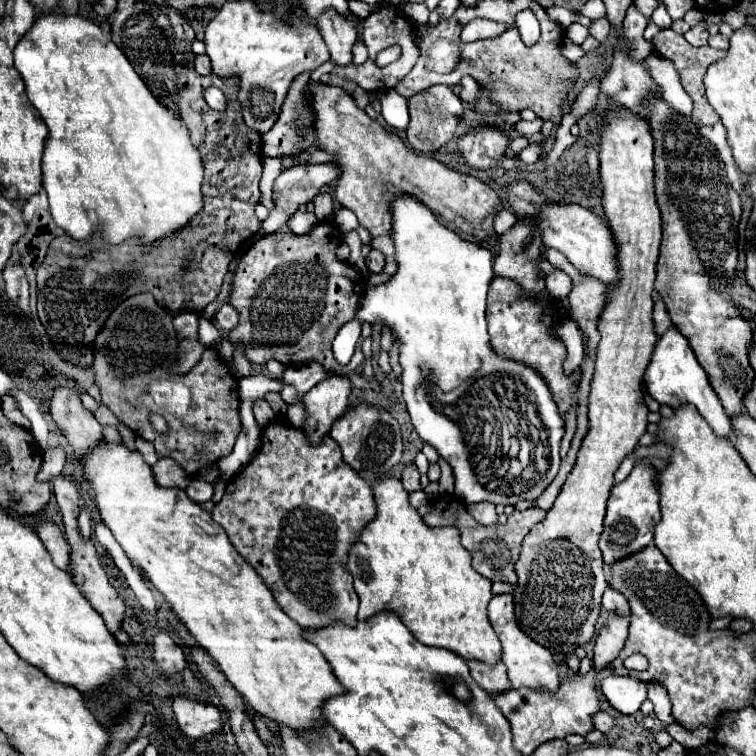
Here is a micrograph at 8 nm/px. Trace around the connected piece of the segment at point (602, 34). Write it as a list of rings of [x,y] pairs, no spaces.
[[[595,19],[589,27],[589,35],[595,37],[599,43],[603,43],[609,37],[609,29],[611,29],[611,23],[607,19]]]

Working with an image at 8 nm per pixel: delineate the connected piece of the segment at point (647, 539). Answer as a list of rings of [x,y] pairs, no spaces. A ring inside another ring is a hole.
[[[635,465],[631,475],[613,487],[609,503],[607,503],[607,517],[605,527],[599,539],[599,549],[603,553],[605,565],[613,565],[615,561],[627,559],[653,541],[653,529],[661,519],[659,511],[659,491],[655,481],[655,469],[651,465]]]

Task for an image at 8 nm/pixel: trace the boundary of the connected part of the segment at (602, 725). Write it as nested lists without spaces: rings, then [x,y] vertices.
[[[599,711],[599,713],[593,715],[593,727],[599,729],[601,733],[607,733],[607,731],[613,727],[613,717],[609,717],[607,713]]]

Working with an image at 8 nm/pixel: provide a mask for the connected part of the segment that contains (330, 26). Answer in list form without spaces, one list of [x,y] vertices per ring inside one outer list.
[[[323,13],[315,25],[331,51],[331,61],[337,65],[349,65],[359,21],[343,21],[343,17],[335,17],[335,13]]]

